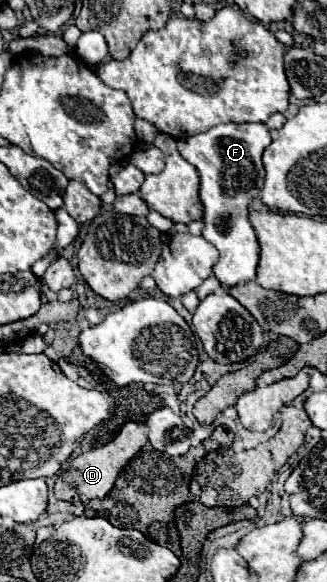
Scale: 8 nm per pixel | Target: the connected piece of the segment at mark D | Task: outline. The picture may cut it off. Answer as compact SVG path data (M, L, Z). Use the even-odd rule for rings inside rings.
M126 422L126 424L122 426L120 434L118 434L112 442L108 442L108 444L104 444L104 446L100 446L100 448L94 448L94 450L90 450L90 452L78 454L78 456L74 456L72 460L68 460L68 462L62 464L60 472L56 474L56 486L54 486L56 498L68 500L68 502L76 502L76 494L78 494L80 502L88 502L88 500L92 500L92 498L104 498L104 496L112 490L112 486L114 486L114 482L116 482L116 478L118 478L122 466L124 466L146 442L148 442L146 424Z

